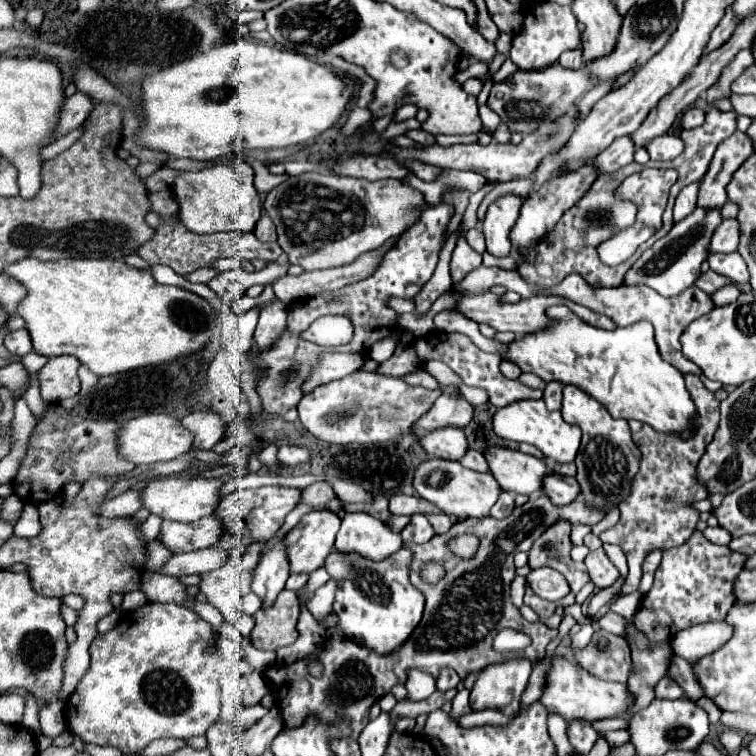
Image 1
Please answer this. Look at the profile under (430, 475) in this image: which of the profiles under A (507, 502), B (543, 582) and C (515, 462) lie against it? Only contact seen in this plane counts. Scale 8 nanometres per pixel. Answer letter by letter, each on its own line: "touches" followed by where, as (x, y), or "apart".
A: touches (494, 503)
B: apart
C: touches (496, 480)

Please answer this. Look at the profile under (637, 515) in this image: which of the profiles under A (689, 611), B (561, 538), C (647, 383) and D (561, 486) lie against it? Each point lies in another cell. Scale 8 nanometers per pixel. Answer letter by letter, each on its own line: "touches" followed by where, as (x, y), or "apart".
A: touches (681, 544)
B: apart
C: touches (695, 420)
D: apart

